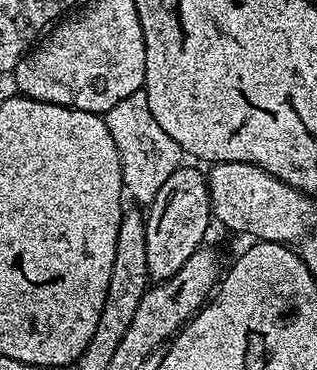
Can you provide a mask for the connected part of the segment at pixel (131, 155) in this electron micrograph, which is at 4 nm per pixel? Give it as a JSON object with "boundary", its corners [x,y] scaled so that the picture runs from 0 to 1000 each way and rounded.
{"boundary":[[[451,241],[369,278],[325,319],[375,408],[382,492],[397,524],[410,524],[435,551],[479,549],[489,524],[502,522],[505,503],[574,443],[571,397],[505,346],[502,327],[489,327]]]}

